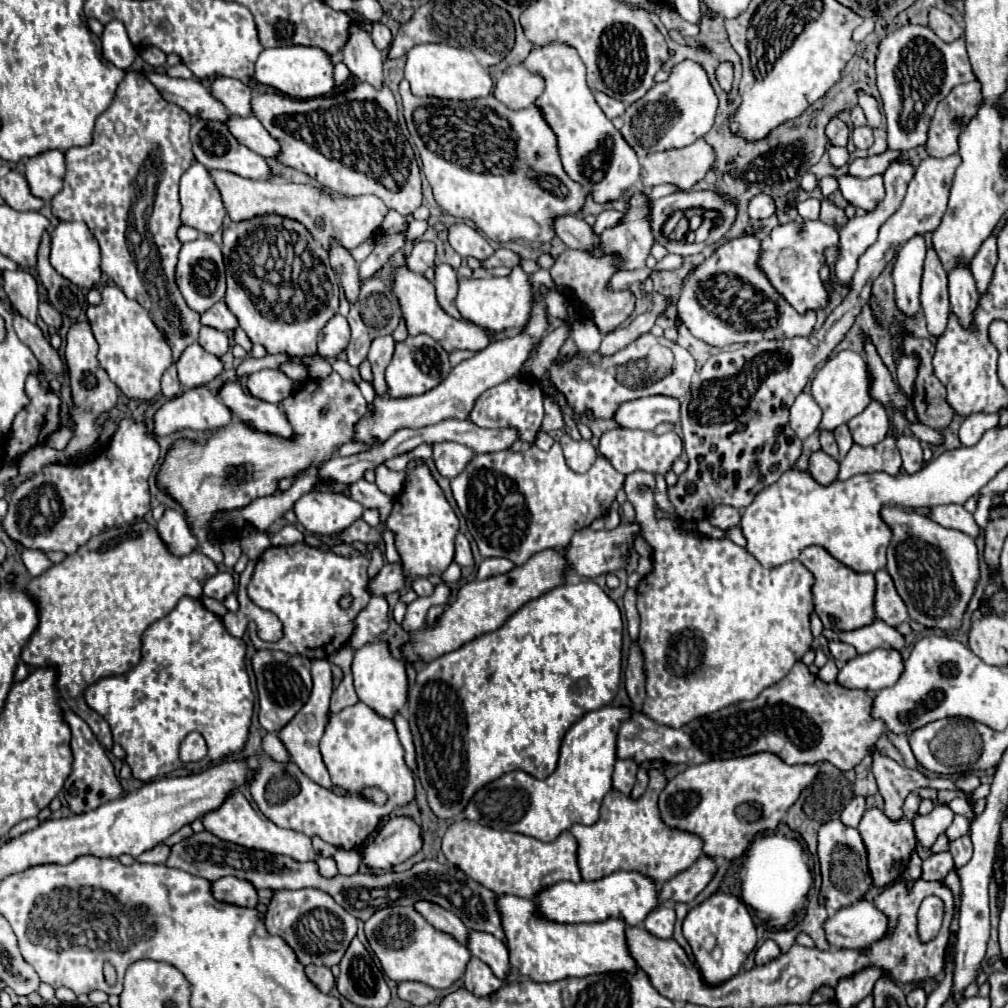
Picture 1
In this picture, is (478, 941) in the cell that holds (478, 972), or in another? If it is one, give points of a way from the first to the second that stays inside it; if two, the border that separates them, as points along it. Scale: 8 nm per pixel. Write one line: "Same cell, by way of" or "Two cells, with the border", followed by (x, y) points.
Two cells, with the border (472, 956), (478, 957), (479, 959), (481, 959), (483, 963), (489, 965), (490, 970), (493, 971), (495, 977), (498, 977), (503, 981), (509, 981)

